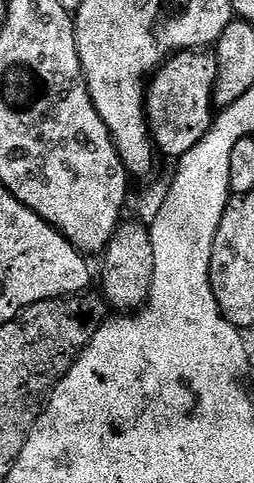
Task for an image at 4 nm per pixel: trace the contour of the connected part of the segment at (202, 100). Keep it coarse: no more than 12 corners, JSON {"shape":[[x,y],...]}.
{"shape":[[171,55],[149,77],[146,127],[181,158],[212,123],[216,66]]}

